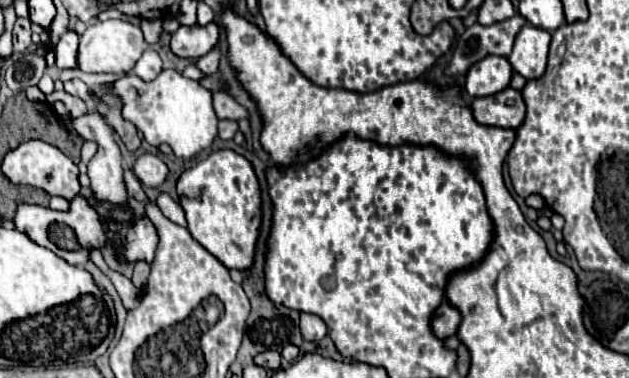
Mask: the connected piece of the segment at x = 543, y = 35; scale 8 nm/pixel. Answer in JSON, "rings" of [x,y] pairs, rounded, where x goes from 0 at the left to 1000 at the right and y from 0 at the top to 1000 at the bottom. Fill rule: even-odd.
{"rings":[[[833,63],[817,106],[817,127],[814,143],[808,148],[808,164],[836,212],[855,206],[868,185],[871,122],[874,122],[874,85],[852,74],[846,63]]]}

